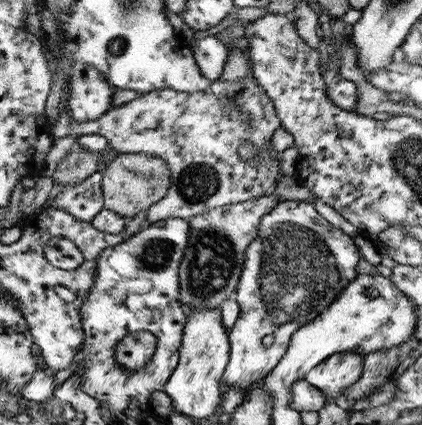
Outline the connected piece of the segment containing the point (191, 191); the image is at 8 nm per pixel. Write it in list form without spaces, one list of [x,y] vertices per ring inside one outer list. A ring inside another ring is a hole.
[[[69,75],[67,86],[64,87],[59,102],[59,117],[56,124],[51,126],[53,137],[61,139],[68,135],[95,134],[107,139],[110,146],[118,153],[147,154],[151,157],[164,159],[172,170],[172,185],[168,194],[147,210],[147,224],[162,219],[179,218],[189,221],[196,215],[211,211],[217,207],[241,203],[271,192],[275,179],[279,176],[280,166],[277,160],[271,158],[267,141],[272,141],[272,135],[282,127],[272,99],[263,90],[257,80],[251,77],[241,78],[233,82],[212,80],[212,84],[203,92],[178,92],[169,88],[142,94],[129,103],[121,104],[95,121],[78,124],[68,114],[67,100],[69,89]],[[246,142],[254,143],[258,155],[254,159],[242,159],[239,155],[240,147]]]

